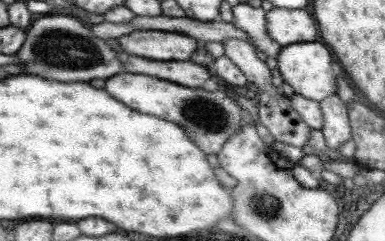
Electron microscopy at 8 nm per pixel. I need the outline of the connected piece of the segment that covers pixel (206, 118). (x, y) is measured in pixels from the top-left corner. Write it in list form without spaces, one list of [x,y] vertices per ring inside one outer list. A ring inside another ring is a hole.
[[[122,73],[108,81],[110,93],[118,97],[118,101],[126,101],[132,109],[138,109],[140,113],[150,113],[156,117],[164,117],[168,121],[182,126],[195,142],[210,157],[216,159],[226,141],[230,140],[241,129],[242,115],[236,100],[224,95],[224,89],[208,91],[202,88],[190,88],[181,86],[176,82],[162,81],[146,75],[134,75],[134,73]]]

